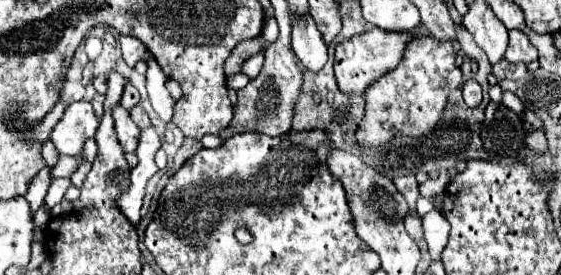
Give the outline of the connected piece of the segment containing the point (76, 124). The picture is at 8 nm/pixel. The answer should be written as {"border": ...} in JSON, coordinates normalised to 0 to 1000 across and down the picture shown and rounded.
{"border":[[[153,367],[125,375],[114,404],[111,455],[100,455],[93,476],[93,520],[111,564],[143,564],[153,505],[168,498],[178,440],[168,418],[168,396]]]}

